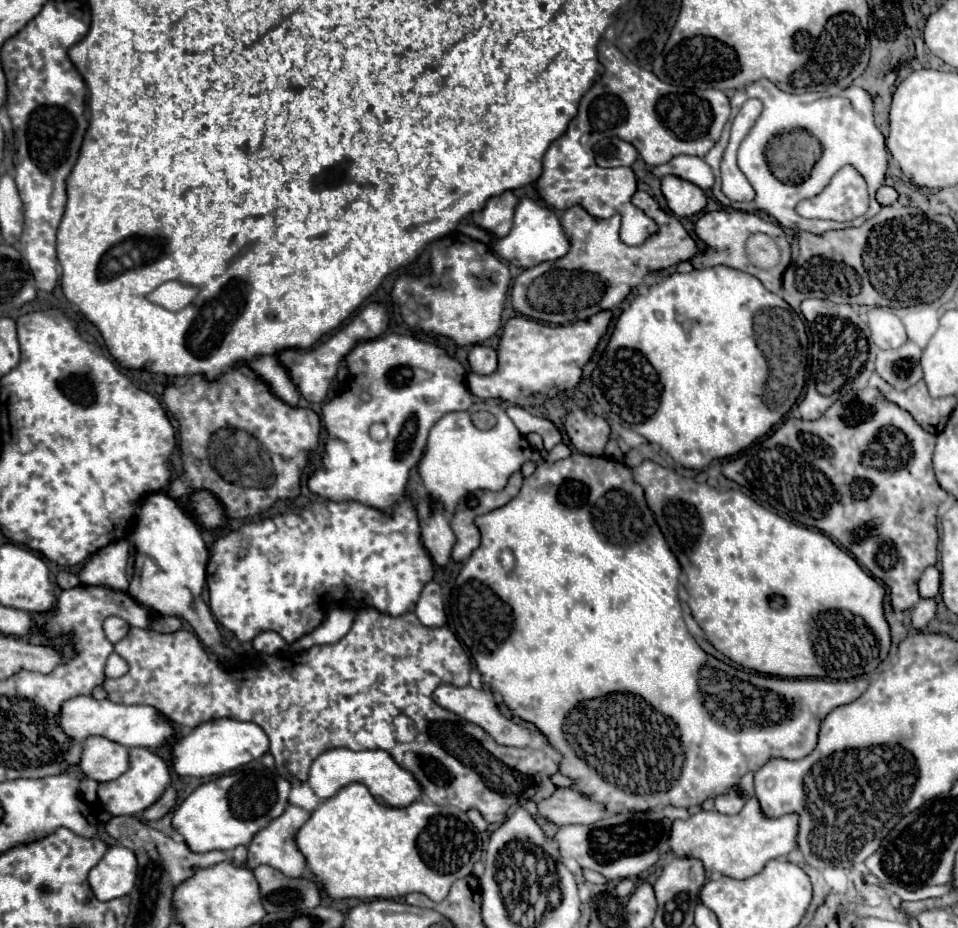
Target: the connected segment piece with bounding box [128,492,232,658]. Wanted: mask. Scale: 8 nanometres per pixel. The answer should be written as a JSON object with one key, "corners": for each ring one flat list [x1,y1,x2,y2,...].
{"corners":[[154,492,136,508,136,528,134,534,130,534,130,542,136,548,134,576,128,590,130,596,162,616,184,618,194,628,202,644,210,646,220,658,230,658,232,652,222,644,214,616,202,600,208,548,202,540,200,526,168,494]]}

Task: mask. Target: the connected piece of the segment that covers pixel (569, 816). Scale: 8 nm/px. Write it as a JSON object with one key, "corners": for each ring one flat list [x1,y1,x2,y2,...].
{"corners":[[558,788,544,804,538,804,540,816,556,826,566,824,594,824,604,818,606,808,590,800,586,794,572,788]]}

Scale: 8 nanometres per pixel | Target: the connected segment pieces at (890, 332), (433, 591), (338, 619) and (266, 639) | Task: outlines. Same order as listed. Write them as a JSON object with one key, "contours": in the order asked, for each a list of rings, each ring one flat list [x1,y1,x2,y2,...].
{"contours":[[[872,308,870,310,870,332,872,332,872,340,876,342,878,348,898,348,900,344,904,344,904,340,908,340,906,330,900,322,900,318,896,314,890,312,890,308]],[[428,582,420,594,418,606,416,606,416,616,418,620,428,626,428,628,438,628,446,624,446,614,444,614,444,602,440,594,440,584,438,582]],[[332,608,328,618,314,632,302,636,300,640,296,640,292,644,292,650,294,652,302,652,302,650,308,650,314,644,334,644,352,626,352,616,356,616,356,612]],[[266,630,266,632,260,632,254,640,254,650,256,652,268,652,268,654,276,654,278,650,284,650,288,648,286,640,278,634,278,632,272,632,272,630]]]}

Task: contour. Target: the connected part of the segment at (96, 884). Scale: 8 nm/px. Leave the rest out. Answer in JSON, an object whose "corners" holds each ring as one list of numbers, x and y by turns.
{"corners":[[110,846,90,870,88,882,98,900,114,900,130,894,136,882,136,856,126,846]]}

